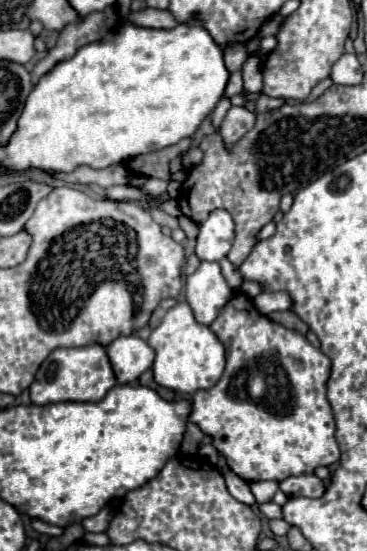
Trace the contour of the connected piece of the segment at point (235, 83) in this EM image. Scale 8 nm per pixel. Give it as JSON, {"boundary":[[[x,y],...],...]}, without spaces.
{"boundary":[[[238,69],[238,71],[234,71],[232,75],[230,75],[230,81],[228,81],[228,87],[226,87],[226,95],[228,97],[232,97],[232,95],[238,95],[238,93],[242,93],[242,69]]]}

